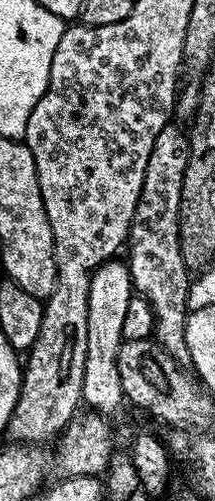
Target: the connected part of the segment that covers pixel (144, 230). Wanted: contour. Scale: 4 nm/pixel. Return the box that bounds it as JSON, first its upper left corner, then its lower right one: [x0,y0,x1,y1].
[125,124,192,364]

